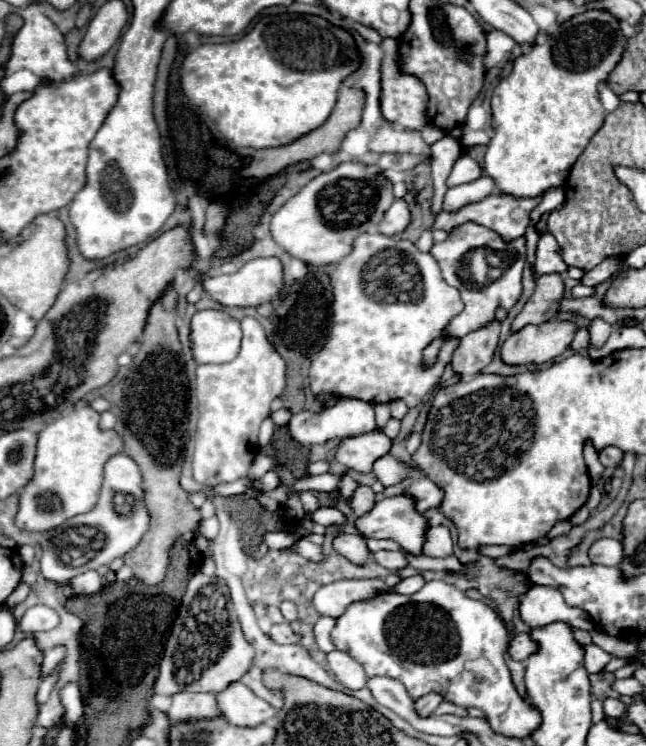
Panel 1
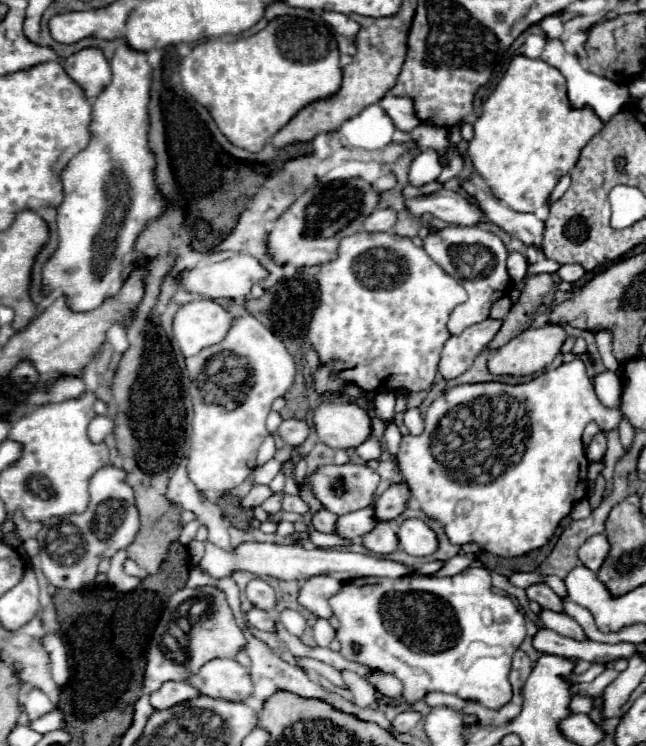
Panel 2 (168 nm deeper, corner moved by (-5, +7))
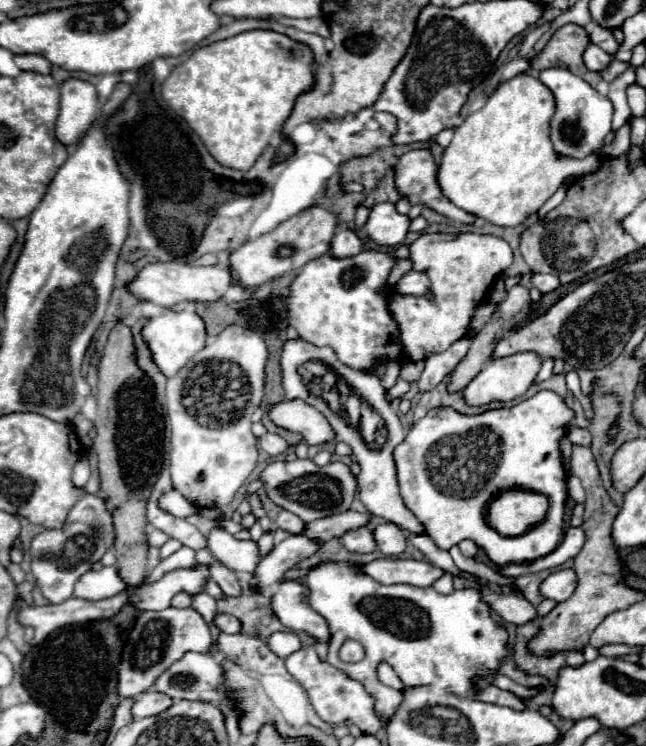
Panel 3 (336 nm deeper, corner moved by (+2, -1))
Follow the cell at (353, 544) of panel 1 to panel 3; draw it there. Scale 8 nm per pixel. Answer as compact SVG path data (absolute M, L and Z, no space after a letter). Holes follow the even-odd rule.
M285 510L277 512L277 524L279 524L279 528L283 528L291 534L301 534L305 530L305 522L299 516L293 516L293 512L285 512Z

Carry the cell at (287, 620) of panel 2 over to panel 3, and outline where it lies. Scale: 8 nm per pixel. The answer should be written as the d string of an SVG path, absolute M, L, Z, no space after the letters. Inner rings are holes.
M291 630L271 634L269 640L267 640L267 644L269 644L269 648L271 648L277 656L281 656L281 658L287 658L289 654L293 654L293 652L297 652L297 650L301 648L301 642L299 642L297 634L291 632Z

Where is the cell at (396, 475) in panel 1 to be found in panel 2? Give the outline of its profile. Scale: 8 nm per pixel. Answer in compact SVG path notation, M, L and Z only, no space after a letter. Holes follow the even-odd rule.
M368 438L368 440L364 440L360 446L356 446L356 454L358 454L362 460L378 460L378 458L380 458L380 442Z

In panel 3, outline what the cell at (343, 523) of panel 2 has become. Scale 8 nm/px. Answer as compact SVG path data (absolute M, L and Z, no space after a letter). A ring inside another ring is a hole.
M289 536L269 552L255 568L251 584L265 588L283 578L287 568L293 568L301 560L317 554L323 548L323 540L309 540L309 536Z

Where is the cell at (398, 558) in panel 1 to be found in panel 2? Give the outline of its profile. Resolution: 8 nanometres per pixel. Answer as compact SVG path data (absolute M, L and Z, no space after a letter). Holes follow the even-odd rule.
M380 522L376 524L368 534L364 534L360 538L360 542L374 554L390 554L394 550L398 550L396 544L396 532L392 528L390 522Z

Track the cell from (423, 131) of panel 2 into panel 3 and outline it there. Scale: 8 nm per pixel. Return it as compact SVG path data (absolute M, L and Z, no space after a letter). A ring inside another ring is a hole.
M413 148L413 150L405 152L401 156L401 162L397 162L395 170L397 170L397 188L403 196L407 196L411 200L411 204L429 206L429 208L437 210L439 214L443 214L451 220L463 222L463 224L475 224L475 220L479 220L471 212L465 212L465 210L457 208L451 200L445 200L445 194L441 192L441 186L437 184L437 162L435 162L433 152L429 148ZM399 164L401 164L401 168L399 168Z

